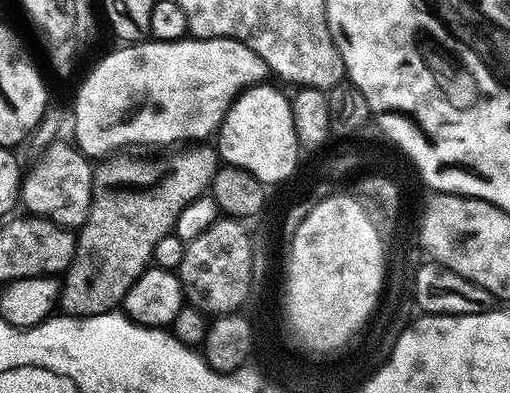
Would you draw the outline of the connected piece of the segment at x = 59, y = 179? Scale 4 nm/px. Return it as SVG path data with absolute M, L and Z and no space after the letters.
M57 141L41 154L41 159L32 172L23 176L20 185L20 199L29 207L33 216L49 219L59 227L79 229L88 219L92 208L93 164L89 156L80 152L71 142Z

